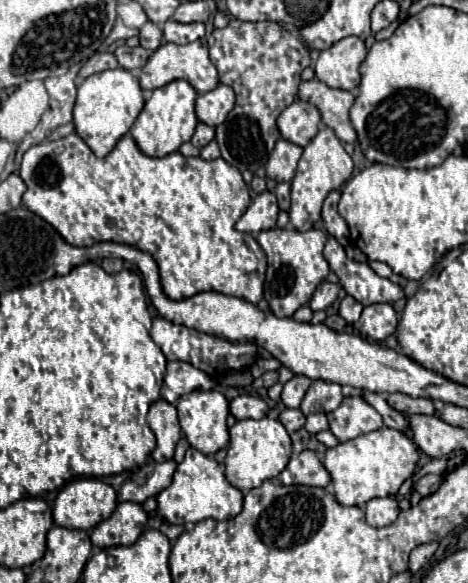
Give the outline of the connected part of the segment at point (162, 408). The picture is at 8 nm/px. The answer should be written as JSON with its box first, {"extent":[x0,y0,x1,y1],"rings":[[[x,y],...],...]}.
{"extent":[148,399,180,461],"rings":[[[158,399],[150,405],[148,425],[156,435],[156,449],[152,451],[154,461],[170,461],[174,455],[174,447],[180,439],[180,425],[176,417],[176,407],[164,399]]]}

